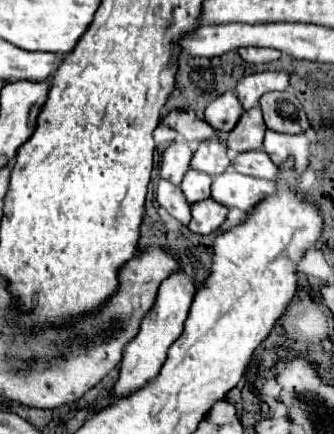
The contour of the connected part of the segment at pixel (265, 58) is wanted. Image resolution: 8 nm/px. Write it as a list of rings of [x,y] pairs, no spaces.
[[[243,47],[239,49],[239,55],[247,61],[247,63],[269,63],[281,57],[281,53],[277,49],[265,49],[265,47]]]

